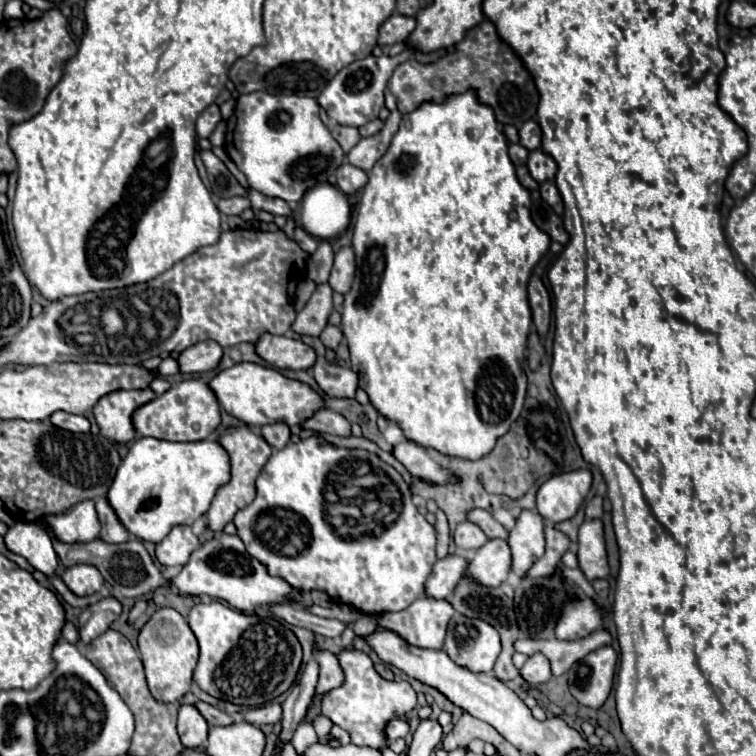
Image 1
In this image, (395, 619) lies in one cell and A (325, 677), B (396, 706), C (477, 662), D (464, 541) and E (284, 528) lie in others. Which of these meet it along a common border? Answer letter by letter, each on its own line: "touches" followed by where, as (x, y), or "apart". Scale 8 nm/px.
A: apart
B: apart
C: touches (446, 630)
D: apart
E: touches (402, 608)

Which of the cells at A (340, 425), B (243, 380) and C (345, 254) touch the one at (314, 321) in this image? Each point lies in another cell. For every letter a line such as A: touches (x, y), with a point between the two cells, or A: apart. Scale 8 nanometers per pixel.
A: apart
B: apart
C: touches (331, 288)

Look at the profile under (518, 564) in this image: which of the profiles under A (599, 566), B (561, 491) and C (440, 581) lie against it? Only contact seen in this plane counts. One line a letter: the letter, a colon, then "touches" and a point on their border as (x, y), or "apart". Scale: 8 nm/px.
A: apart
B: touches (540, 515)
C: apart

